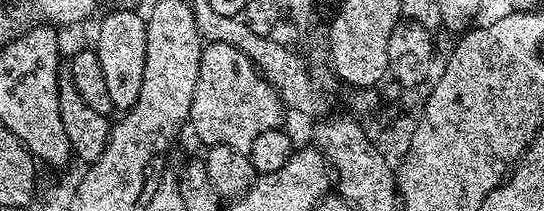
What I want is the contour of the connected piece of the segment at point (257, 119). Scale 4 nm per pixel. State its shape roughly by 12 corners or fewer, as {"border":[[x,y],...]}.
{"border":[[206,43],[188,123],[247,154],[281,95],[235,46]]}

